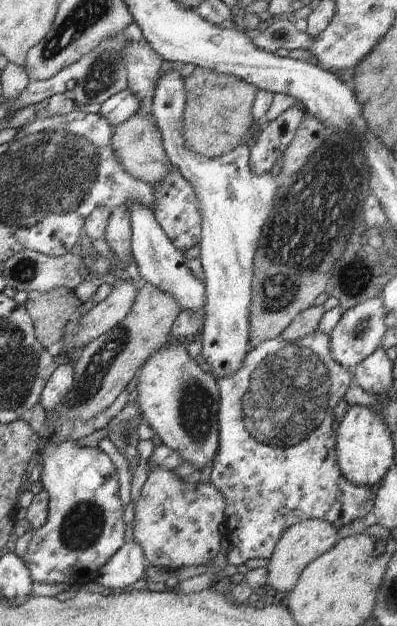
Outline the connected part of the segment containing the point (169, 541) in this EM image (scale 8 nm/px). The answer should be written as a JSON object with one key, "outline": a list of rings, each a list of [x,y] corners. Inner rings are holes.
{"outline":[[[161,468],[148,471],[148,477],[142,486],[141,495],[135,502],[133,520],[133,535],[136,542],[142,549],[148,565],[154,567],[163,567],[173,572],[180,567],[198,567],[198,565],[207,565],[218,555],[222,547],[222,539],[225,533],[222,533],[225,513],[225,499],[223,495],[210,483],[198,482],[188,483],[182,481],[173,470]]]}

